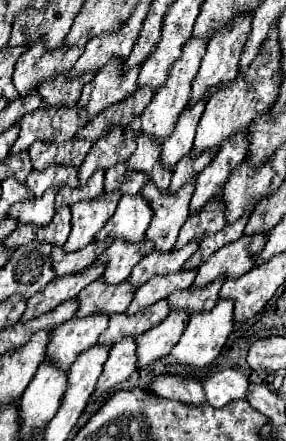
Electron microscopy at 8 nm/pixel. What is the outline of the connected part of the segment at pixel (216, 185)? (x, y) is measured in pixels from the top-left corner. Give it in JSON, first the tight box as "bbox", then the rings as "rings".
{"bbox":[190,132,248,214],"rings":[[[244,132],[244,134],[236,134],[236,138],[230,138],[220,148],[212,164],[196,176],[196,190],[190,202],[190,214],[198,214],[212,198],[222,194],[224,182],[228,182],[232,172],[244,162],[244,150],[248,146],[246,136],[248,134]]]}

